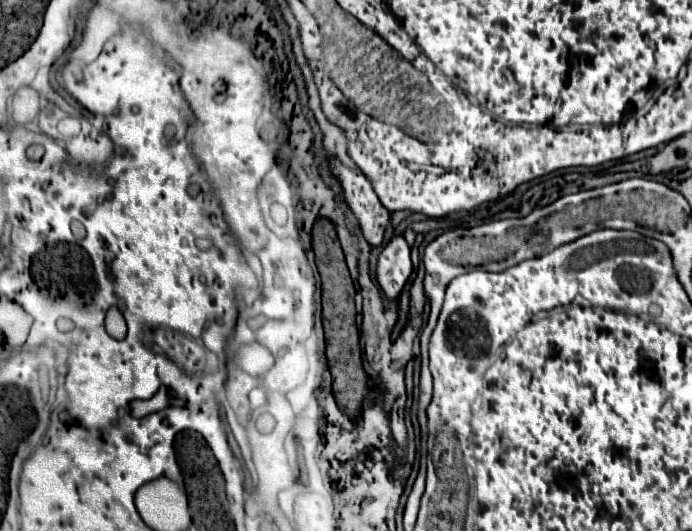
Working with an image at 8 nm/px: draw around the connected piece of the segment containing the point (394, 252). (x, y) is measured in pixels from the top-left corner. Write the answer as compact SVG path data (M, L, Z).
M402 235L392 237L378 255L376 265L376 283L380 285L382 295L390 301L396 299L404 289L410 273L412 273L410 247Z

